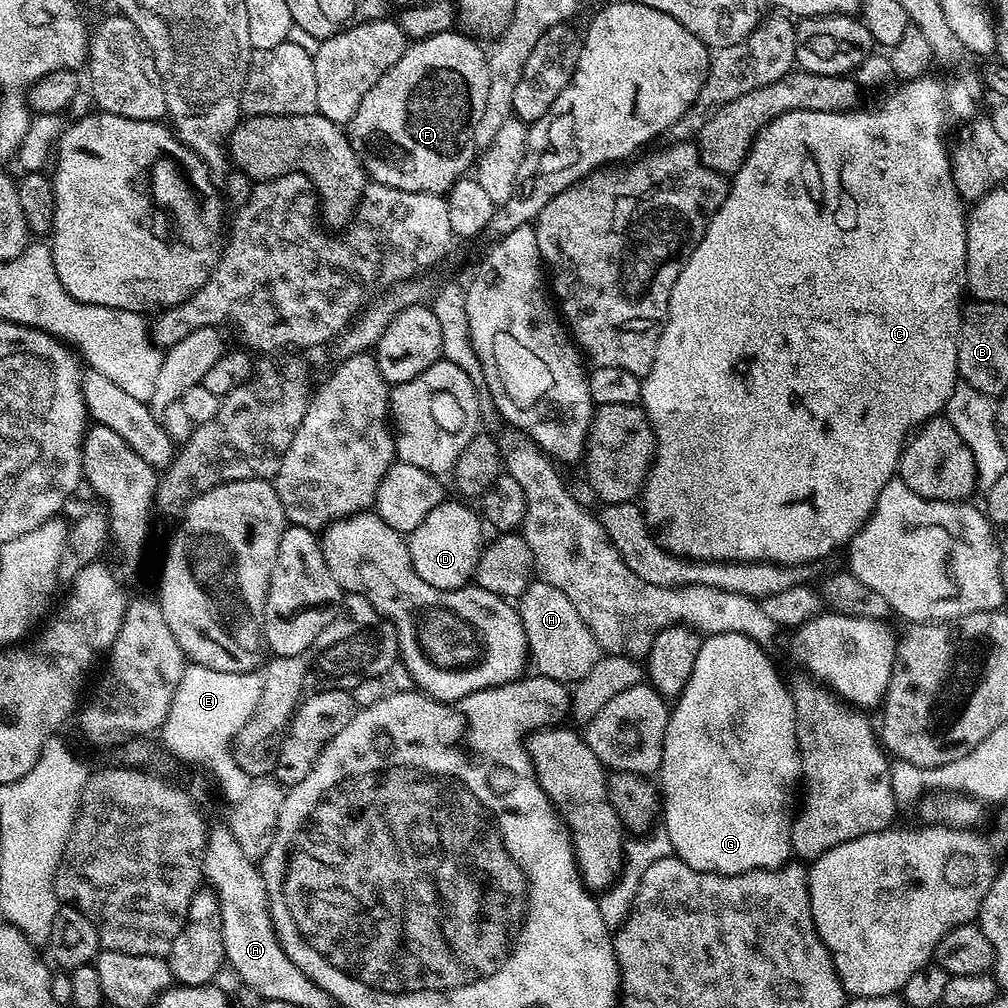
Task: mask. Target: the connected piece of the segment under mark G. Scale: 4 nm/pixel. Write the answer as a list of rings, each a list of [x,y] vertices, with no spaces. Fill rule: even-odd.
[[[723,632],[722,634],[714,634],[713,636],[704,636],[700,642],[698,658],[694,661],[694,670],[690,670],[690,678],[686,682],[686,686],[682,690],[682,694],[675,697],[674,703],[671,705],[668,713],[668,725],[666,726],[666,734],[664,735],[662,762],[660,763],[660,771],[658,773],[658,788],[662,793],[662,827],[670,834],[670,842],[672,843],[673,853],[679,856],[682,862],[686,862],[686,866],[690,866],[694,870],[717,872],[723,876],[732,876],[736,872],[753,872],[759,868],[781,868],[782,865],[789,863],[794,856],[792,851],[792,821],[794,819],[794,804],[792,808],[792,799],[794,799],[795,796],[797,799],[798,785],[802,780],[802,773],[800,771],[800,747],[796,741],[796,703],[792,700],[789,685],[784,685],[784,680],[780,677],[779,670],[772,665],[771,658],[764,652],[767,651],[765,651],[761,645],[757,644],[756,641],[751,640],[746,634]]]

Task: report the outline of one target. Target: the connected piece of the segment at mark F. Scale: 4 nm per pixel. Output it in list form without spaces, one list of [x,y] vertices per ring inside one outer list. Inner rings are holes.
[[[460,30],[439,32],[433,36],[428,36],[425,40],[409,43],[408,47],[404,49],[402,58],[398,58],[398,62],[394,62],[394,66],[390,66],[390,70],[386,70],[386,74],[382,74],[382,78],[378,78],[378,82],[374,82],[374,86],[370,86],[370,90],[366,90],[366,98],[362,98],[362,102],[358,102],[358,110],[352,121],[347,124],[346,131],[348,141],[352,143],[352,149],[360,155],[360,160],[364,164],[364,171],[375,183],[394,186],[394,190],[447,194],[454,186],[454,182],[473,167],[478,156],[474,130],[478,126],[478,121],[482,119],[482,110],[486,110],[486,94],[490,90],[488,58],[485,49],[483,47],[480,49],[475,43],[479,44],[471,35]]]

